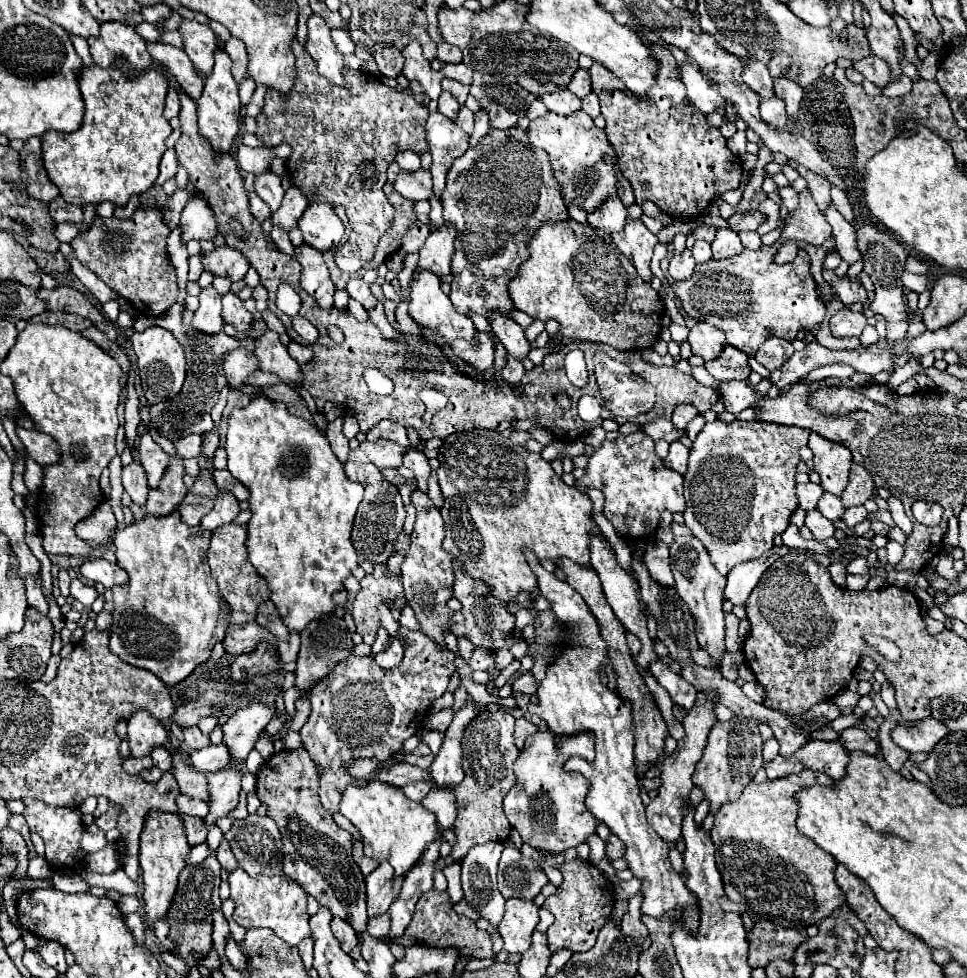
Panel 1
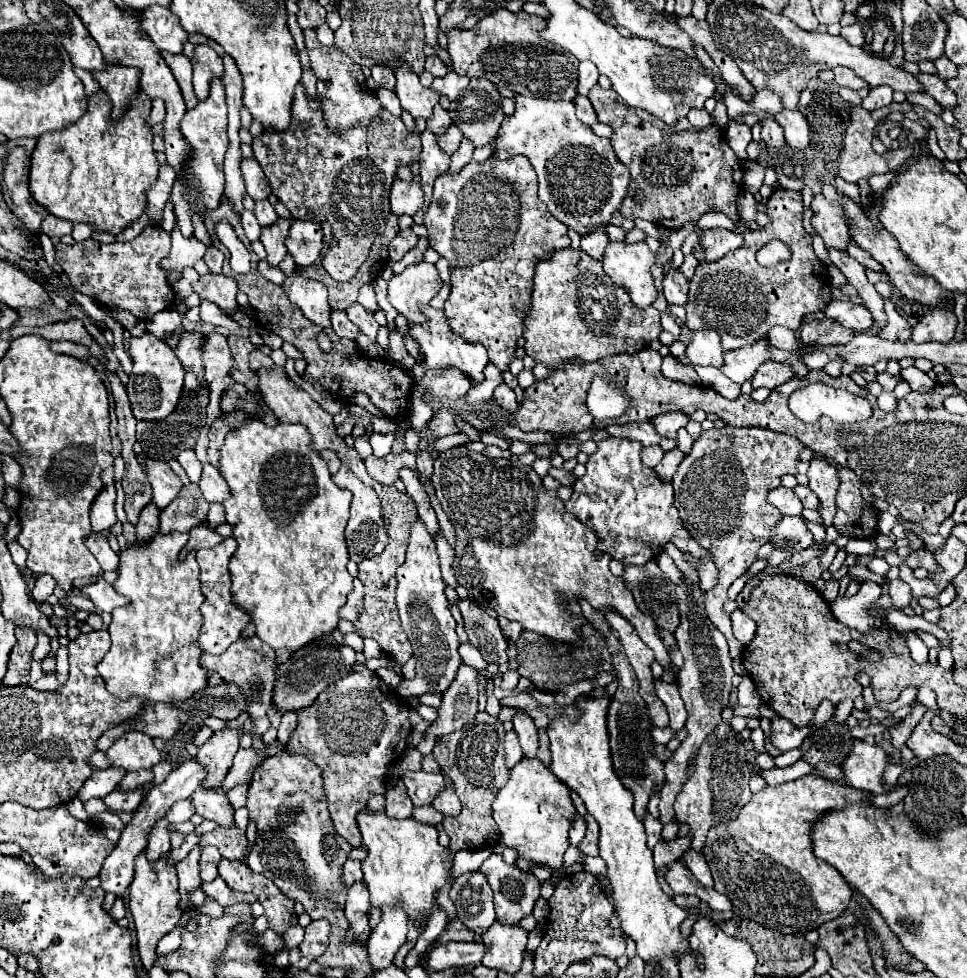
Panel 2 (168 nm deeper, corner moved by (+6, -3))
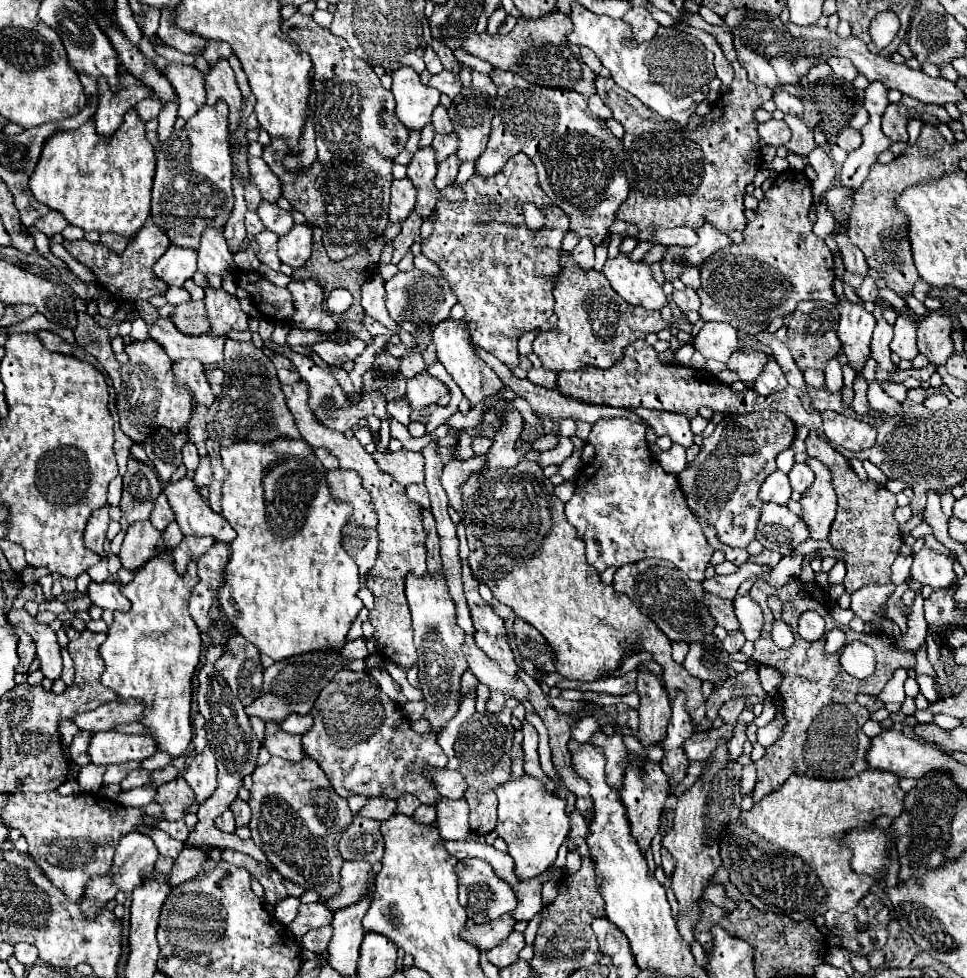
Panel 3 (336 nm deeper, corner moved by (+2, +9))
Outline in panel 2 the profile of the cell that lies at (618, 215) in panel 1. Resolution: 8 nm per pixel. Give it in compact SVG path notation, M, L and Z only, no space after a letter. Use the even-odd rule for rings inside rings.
M605 227L599 229L599 231L593 231L589 235L585 235L581 239L581 249L591 255L591 259L595 261L603 261L603 253L605 253L605 247L607 247L607 235L605 235Z

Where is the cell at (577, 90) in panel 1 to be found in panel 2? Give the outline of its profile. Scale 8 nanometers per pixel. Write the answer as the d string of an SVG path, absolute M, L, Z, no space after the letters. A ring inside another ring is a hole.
M581 61L579 63L579 85L577 85L579 95L587 95L589 89L597 83L597 77L599 77L597 67L591 61Z

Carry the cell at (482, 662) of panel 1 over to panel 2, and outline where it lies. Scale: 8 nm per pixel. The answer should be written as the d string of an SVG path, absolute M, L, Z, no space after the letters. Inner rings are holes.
M461 643L459 645L459 655L461 655L463 663L467 663L467 665L471 665L475 669L485 669L487 667L485 659L481 657L481 653L471 643Z

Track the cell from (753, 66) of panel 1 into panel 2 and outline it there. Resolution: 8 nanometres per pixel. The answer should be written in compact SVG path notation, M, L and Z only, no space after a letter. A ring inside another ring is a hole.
M757 91L753 101L751 101L751 105L757 107L757 109L763 109L769 115L777 115L783 109L781 99L775 93L771 93L771 91Z

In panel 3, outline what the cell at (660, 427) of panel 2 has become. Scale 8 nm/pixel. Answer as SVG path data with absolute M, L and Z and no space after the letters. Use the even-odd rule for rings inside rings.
M637 409L635 411L645 423L649 423L655 433L671 437L671 441L689 447L693 443L693 431L689 427L689 419L683 413L669 413L669 411L655 411L655 409Z

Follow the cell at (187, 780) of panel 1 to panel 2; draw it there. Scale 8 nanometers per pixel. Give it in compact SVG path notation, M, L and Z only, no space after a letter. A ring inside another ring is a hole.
M199 787L199 791L195 791L195 795L191 795L191 801L195 805L195 811L203 819L211 819L211 821L219 823L221 827L233 825L235 809L231 807L227 793L223 793L219 789L201 789Z

